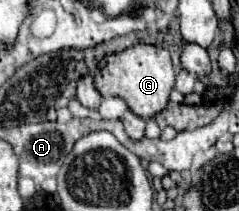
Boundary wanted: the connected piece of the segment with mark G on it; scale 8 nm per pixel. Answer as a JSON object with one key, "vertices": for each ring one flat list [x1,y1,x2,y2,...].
{"vertices":[[138,44,138,46,132,46,130,50,124,50,120,54,112,54,110,58,106,58,106,64,98,70,94,86,104,98,118,96,126,102,126,106,136,116,148,120,166,108,168,96,174,88,174,78,176,78,176,72,172,68,172,58,166,48]]}

